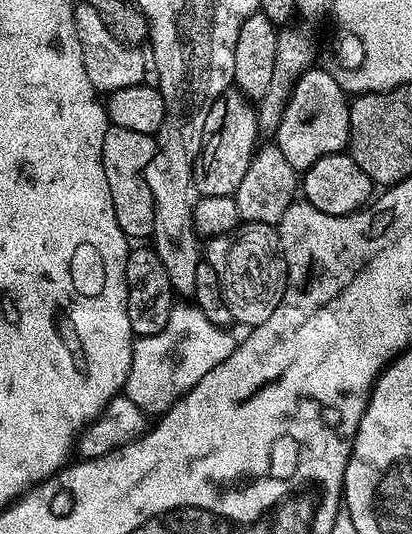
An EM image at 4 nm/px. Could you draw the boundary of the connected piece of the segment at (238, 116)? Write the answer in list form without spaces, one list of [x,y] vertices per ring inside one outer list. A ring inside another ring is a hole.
[[[231,85],[224,93],[220,93],[220,97],[216,97],[212,109],[208,109],[208,121],[204,121],[202,148],[194,166],[194,184],[199,196],[233,195],[240,181],[244,181],[244,173],[248,173],[248,165],[259,143],[255,104],[246,94]]]

